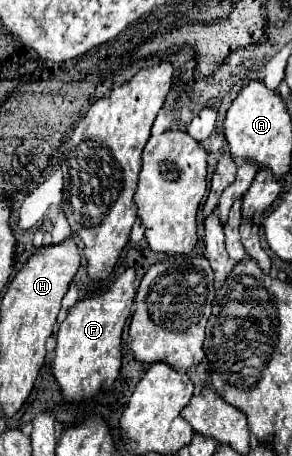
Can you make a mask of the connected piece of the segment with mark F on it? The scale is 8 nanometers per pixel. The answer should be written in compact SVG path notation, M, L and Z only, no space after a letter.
M125 268L125 272L109 286L107 292L83 298L67 310L57 334L53 360L53 374L65 400L79 402L113 386L121 368L121 334L131 314L135 292L135 270Z

